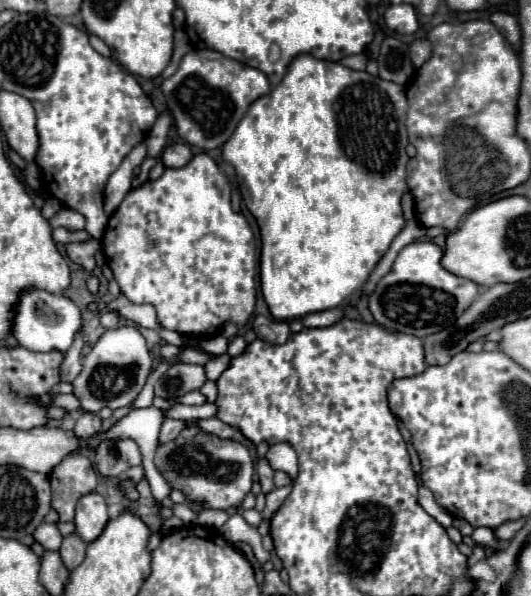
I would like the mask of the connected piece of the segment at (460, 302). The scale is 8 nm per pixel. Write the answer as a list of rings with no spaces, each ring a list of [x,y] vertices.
[[[417,241],[405,245],[391,271],[377,283],[369,295],[369,311],[379,325],[389,331],[401,331],[415,337],[427,337],[453,325],[457,317],[479,295],[479,287],[463,277],[445,271],[439,263],[443,249],[431,241]]]

